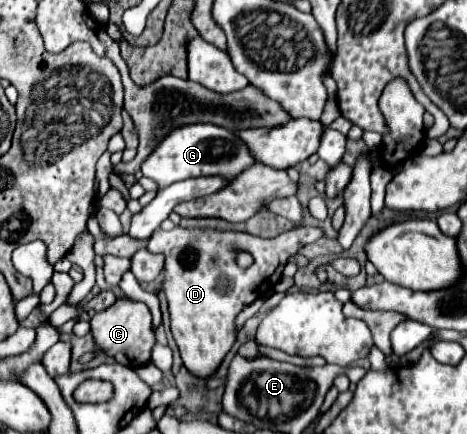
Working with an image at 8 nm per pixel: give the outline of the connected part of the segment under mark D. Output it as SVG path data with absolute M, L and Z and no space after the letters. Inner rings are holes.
M296 227L274 239L262 239L240 231L214 231L214 229L182 229L172 231L156 229L148 241L152 253L166 255L166 277L164 293L168 297L172 335L180 349L184 367L198 379L208 379L216 373L226 353L236 341L234 317L256 299L272 291L280 281L282 271L292 255L296 255L304 245L314 243L322 237L316 227ZM246 251L254 257L250 269L240 269L236 265L236 255Z

